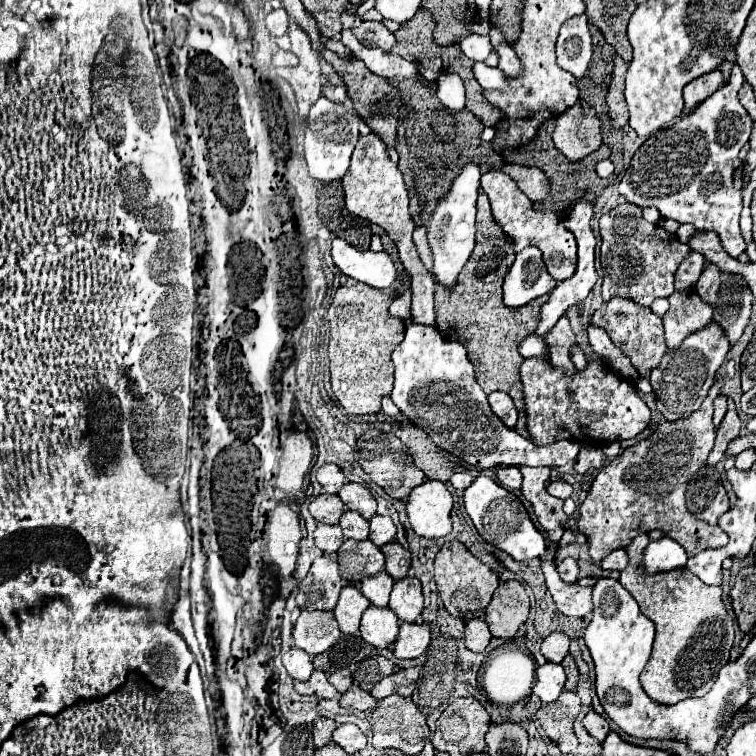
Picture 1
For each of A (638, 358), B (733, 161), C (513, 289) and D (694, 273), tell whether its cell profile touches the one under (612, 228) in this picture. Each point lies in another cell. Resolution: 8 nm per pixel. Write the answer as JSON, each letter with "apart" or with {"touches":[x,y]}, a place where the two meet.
{"A":{"touches":[629,299]},"B":{"touches":[634,204]},"C":"apart","D":{"touches":[677,268]}}

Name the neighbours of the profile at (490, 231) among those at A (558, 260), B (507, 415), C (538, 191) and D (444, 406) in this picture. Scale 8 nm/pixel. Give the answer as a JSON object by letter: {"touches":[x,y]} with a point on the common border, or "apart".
{"A":{"touches":[498,221]},"B":{"touches":[512,400]},"C":"apart","D":{"touches":[467,357]}}

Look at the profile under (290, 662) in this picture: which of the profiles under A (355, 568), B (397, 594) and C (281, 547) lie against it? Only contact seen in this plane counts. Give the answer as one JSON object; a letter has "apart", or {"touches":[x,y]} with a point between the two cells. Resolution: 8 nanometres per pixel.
{"A":"apart","B":"apart","C":"apart"}

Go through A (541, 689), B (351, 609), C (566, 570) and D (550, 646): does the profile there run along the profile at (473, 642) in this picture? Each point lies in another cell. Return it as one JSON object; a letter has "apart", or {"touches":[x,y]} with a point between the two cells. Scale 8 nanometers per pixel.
{"A":"apart","B":"apart","C":"apart","D":"apart"}

